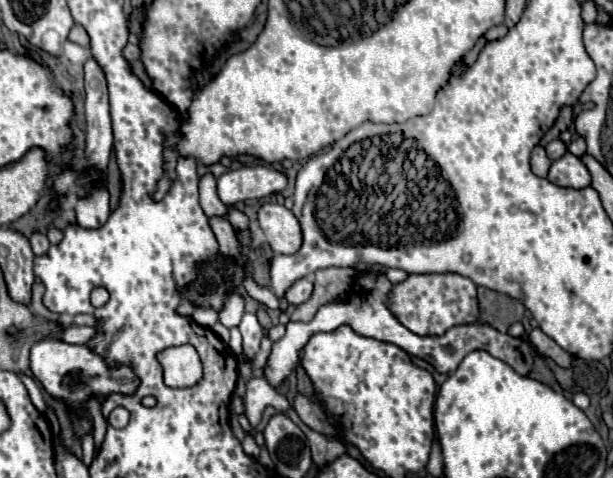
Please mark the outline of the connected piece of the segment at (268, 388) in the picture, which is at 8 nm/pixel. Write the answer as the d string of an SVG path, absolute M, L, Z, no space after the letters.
M252 377L246 383L246 417L252 427L256 427L262 419L264 407L276 407L278 411L286 411L290 405L286 395L276 393L276 389L264 377Z

